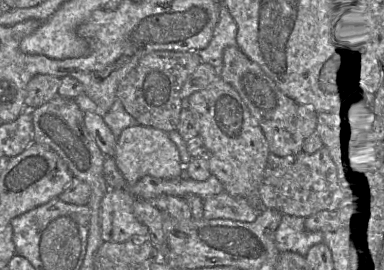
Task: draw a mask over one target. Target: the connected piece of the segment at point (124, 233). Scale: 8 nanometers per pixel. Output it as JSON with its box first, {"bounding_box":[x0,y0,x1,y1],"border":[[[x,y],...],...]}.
{"bounding_box":[100,189,148,243],"border":[[[109,189],[101,201],[100,227],[104,242],[123,243],[133,237],[148,237],[148,228],[139,222],[133,214],[135,197],[124,189]]]}

